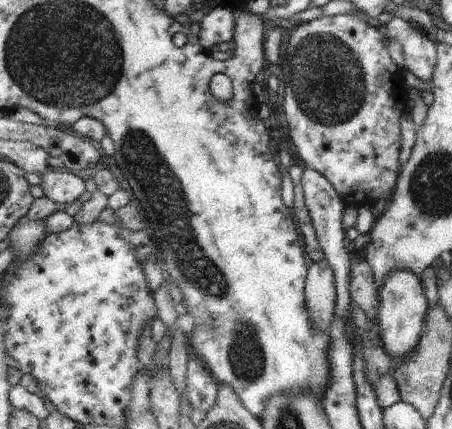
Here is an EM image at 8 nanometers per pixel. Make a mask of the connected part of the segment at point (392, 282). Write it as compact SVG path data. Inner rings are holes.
M398 270L392 272L384 285L379 287L379 305L378 305L378 327L379 336L382 340L384 350L388 356L398 358L398 361L404 360L418 344L420 332L424 328L426 321L426 310L428 310L428 300L421 279L418 275L408 272L408 270Z

